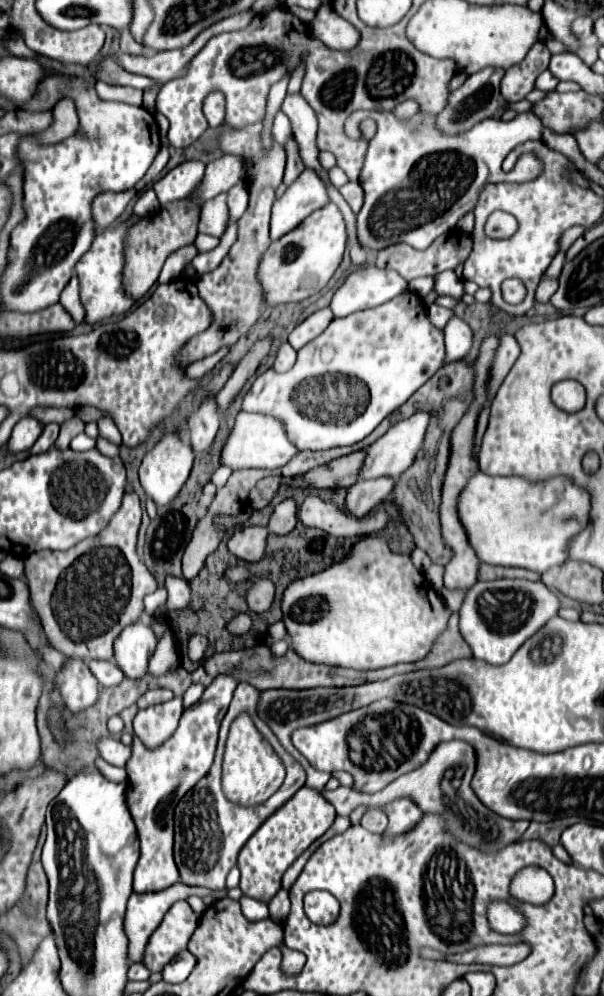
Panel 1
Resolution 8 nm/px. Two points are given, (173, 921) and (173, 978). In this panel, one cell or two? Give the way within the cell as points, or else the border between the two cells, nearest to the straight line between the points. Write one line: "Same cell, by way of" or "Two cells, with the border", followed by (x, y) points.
Two cells, with the border (161, 972), (178, 954), (180, 954), (180, 952), (187, 951)

